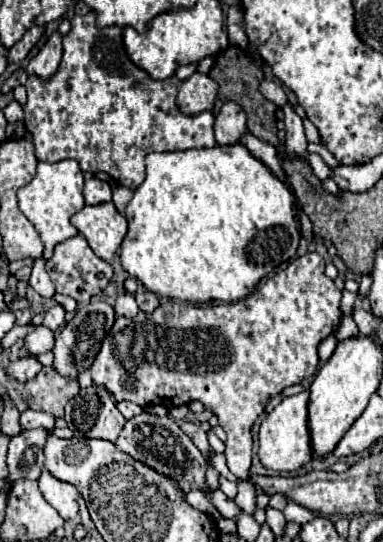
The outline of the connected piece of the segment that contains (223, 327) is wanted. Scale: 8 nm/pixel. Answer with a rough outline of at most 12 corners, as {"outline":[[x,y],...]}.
{"outline":[[312,252],[237,302],[118,316],[90,368],[138,406],[202,402],[234,504],[250,428],[318,370],[342,292]]}

